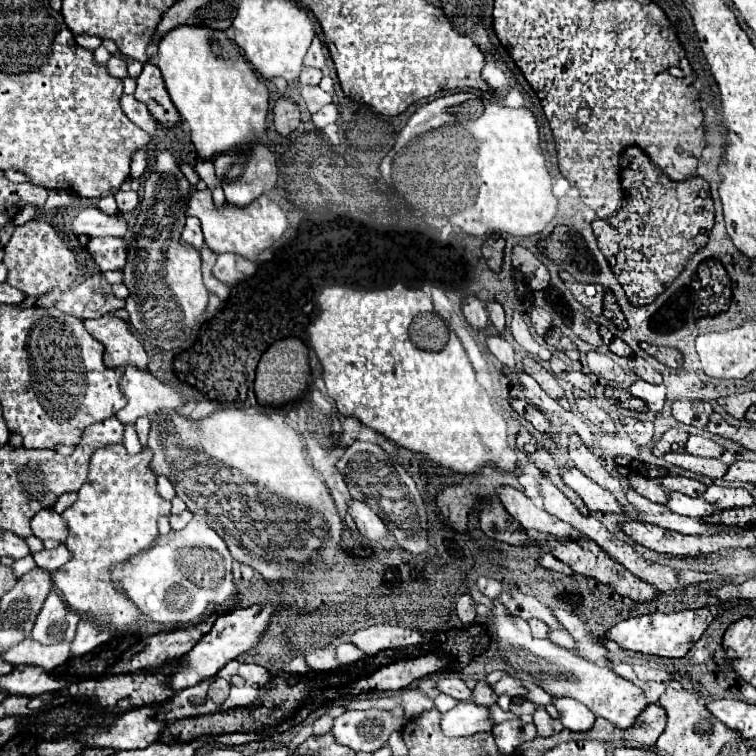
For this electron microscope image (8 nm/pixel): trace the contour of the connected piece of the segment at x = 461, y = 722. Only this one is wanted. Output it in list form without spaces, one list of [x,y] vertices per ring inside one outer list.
[[[461,702],[451,712],[443,714],[441,728],[447,736],[471,736],[477,732],[491,732],[495,722],[491,720],[489,708],[481,708],[479,704]]]

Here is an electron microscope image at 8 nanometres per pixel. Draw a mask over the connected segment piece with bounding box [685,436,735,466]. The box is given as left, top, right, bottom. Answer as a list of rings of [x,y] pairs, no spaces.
[[[689,436],[687,444],[685,444],[685,452],[693,454],[693,456],[705,456],[705,458],[715,458],[721,460],[723,464],[731,466],[735,462],[735,454],[721,448],[717,442],[703,438],[703,436]]]

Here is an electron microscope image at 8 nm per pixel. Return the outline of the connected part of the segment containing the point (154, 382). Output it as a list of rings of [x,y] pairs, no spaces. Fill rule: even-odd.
[[[133,366],[125,368],[121,390],[127,396],[127,406],[117,412],[117,418],[123,424],[135,424],[137,418],[155,414],[163,408],[177,410],[183,406],[183,396],[155,378],[149,370],[139,370]]]

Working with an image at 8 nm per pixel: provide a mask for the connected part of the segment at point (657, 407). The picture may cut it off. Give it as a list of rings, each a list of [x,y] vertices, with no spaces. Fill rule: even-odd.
[[[637,380],[629,392],[635,396],[635,398],[641,398],[649,410],[653,412],[661,412],[663,404],[665,404],[665,386],[655,386],[655,384],[649,384],[649,382],[643,382],[643,380]]]

